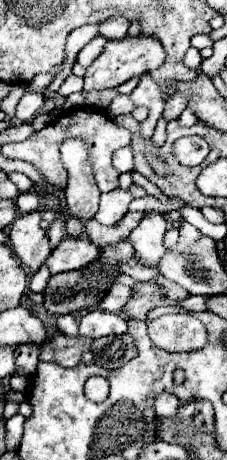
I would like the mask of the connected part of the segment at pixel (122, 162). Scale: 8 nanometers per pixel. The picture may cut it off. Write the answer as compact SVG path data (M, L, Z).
M124 146L124 148L120 148L120 150L114 152L114 166L120 172L134 170L134 156L132 156L132 148L130 146Z

